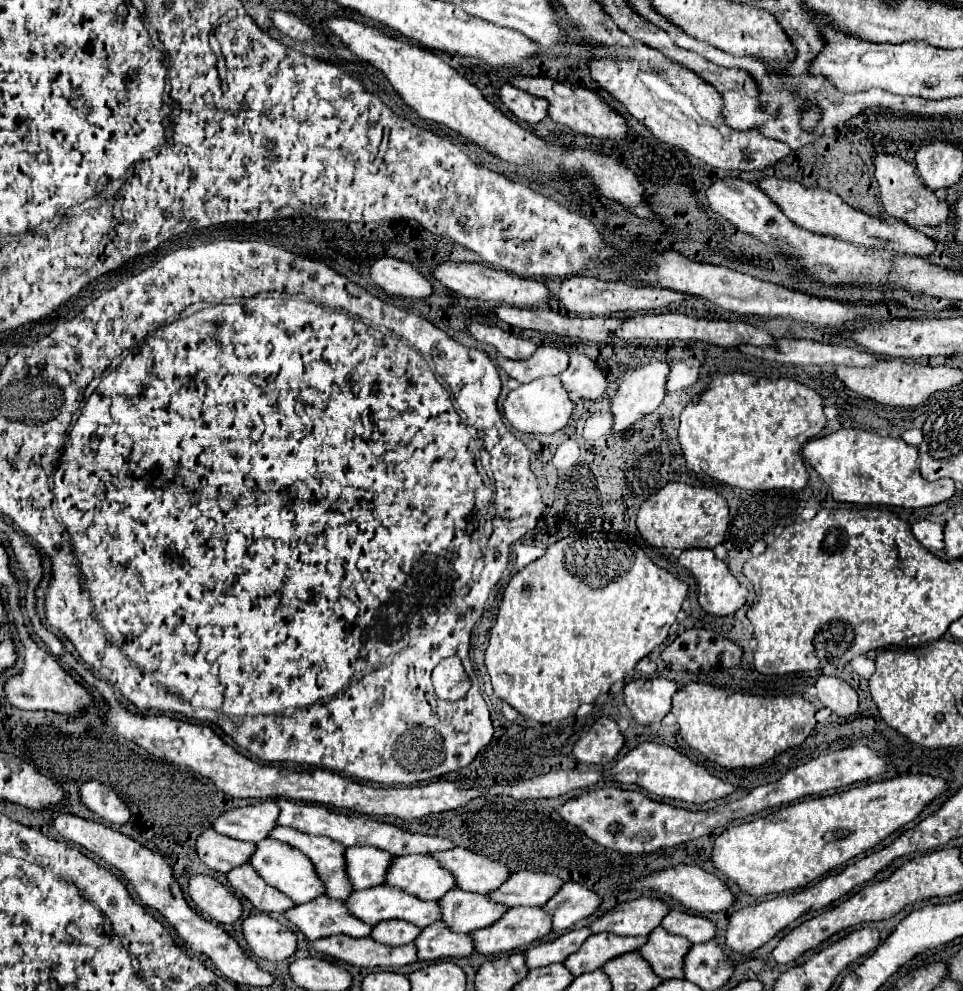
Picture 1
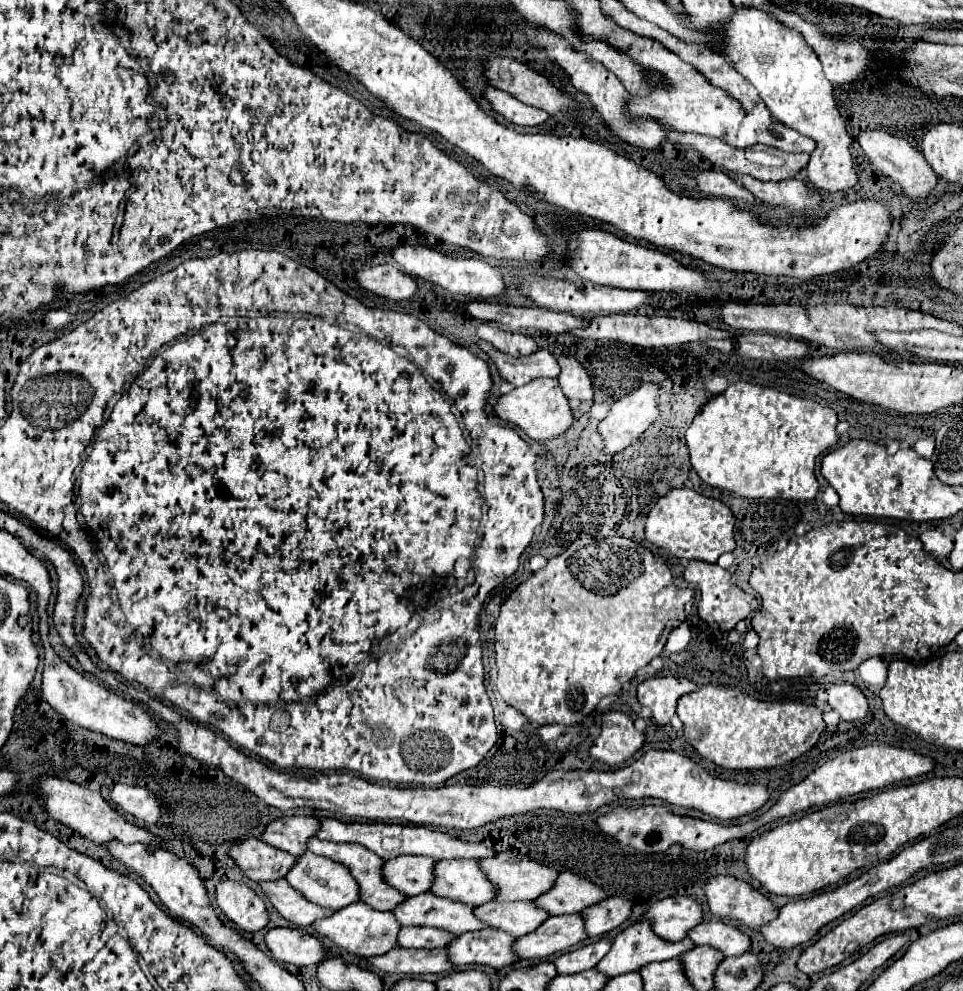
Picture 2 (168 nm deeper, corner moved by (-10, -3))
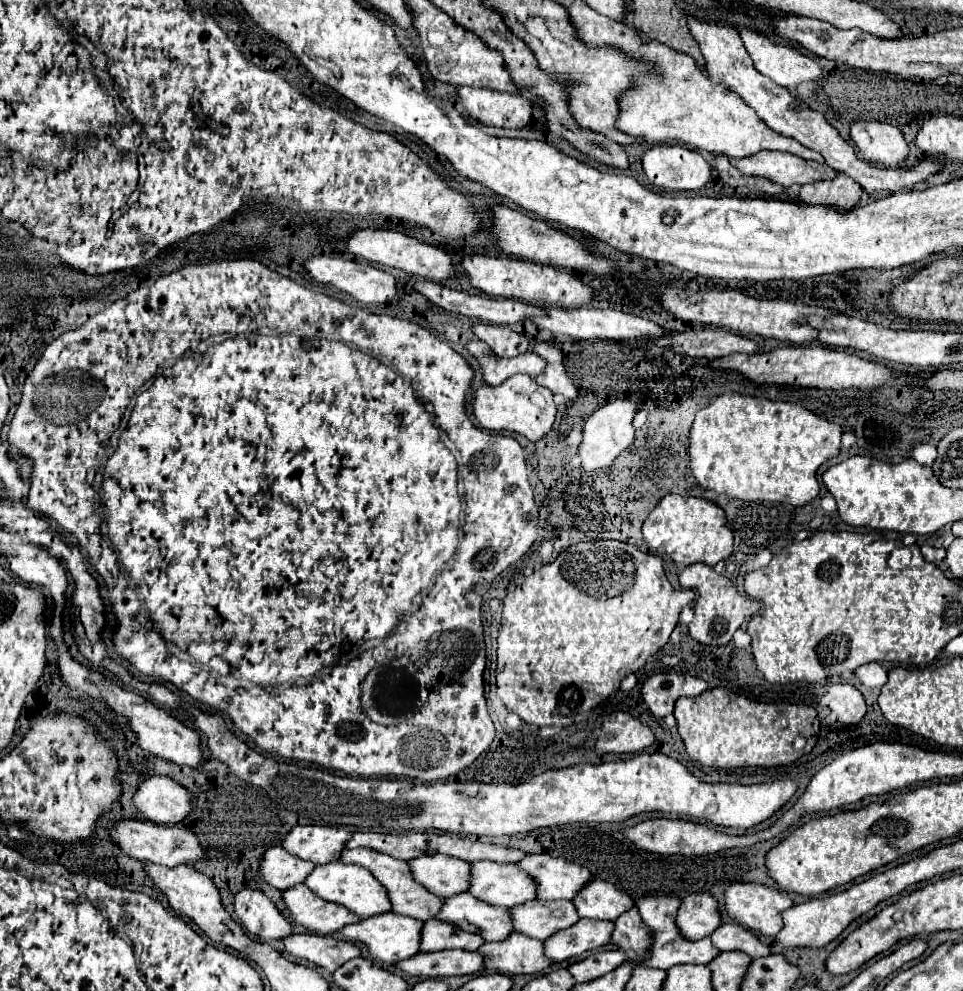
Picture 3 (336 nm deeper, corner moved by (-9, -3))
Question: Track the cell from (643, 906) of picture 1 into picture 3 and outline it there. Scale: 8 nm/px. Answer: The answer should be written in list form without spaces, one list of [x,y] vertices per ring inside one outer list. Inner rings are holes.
[[[693,893],[685,897],[681,911],[677,915],[679,931],[695,941],[709,937],[721,925],[719,903],[709,893]]]

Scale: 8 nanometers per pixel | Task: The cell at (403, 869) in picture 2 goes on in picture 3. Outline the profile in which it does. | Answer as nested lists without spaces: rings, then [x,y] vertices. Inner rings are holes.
[[[421,855],[421,859],[409,861],[417,883],[431,889],[435,895],[453,897],[469,889],[471,865],[447,855]]]

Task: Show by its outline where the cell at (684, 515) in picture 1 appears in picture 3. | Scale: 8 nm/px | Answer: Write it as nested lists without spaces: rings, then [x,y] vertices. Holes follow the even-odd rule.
[[[665,495],[643,523],[643,539],[651,551],[669,555],[679,567],[693,563],[713,567],[717,561],[728,559],[733,551],[733,533],[727,527],[723,509],[699,497]]]

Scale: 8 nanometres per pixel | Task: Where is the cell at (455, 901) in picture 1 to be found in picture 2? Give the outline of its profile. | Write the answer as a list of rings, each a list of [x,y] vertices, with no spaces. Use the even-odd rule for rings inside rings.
[[[490,901],[480,907],[474,907],[474,915],[484,925],[506,931],[512,937],[526,935],[526,931],[534,931],[534,927],[538,927],[546,919],[546,911],[536,907],[532,901]]]

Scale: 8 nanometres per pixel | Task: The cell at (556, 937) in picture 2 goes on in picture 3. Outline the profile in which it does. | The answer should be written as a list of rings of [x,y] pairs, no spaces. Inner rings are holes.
[[[579,919],[577,927],[561,931],[561,935],[553,935],[553,939],[547,939],[545,953],[555,961],[567,961],[579,957],[585,951],[599,949],[611,943],[613,927],[615,925],[611,921]]]

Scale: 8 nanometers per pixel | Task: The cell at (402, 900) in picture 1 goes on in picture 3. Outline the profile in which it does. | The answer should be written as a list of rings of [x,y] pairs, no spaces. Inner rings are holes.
[[[469,893],[449,897],[437,919],[469,933],[481,933],[487,941],[505,941],[515,931],[509,909],[483,903]]]

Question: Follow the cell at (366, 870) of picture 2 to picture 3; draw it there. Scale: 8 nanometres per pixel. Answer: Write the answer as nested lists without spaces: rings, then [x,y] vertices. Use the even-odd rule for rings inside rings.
[[[345,849],[341,855],[341,861],[343,863],[357,863],[357,865],[363,865],[365,869],[369,869],[373,873],[373,877],[387,889],[391,905],[393,905],[393,913],[397,913],[397,915],[429,921],[441,911],[441,907],[445,903],[443,897],[437,897],[435,893],[427,891],[423,885],[419,885],[413,879],[413,873],[411,873],[411,867],[407,861],[393,859],[391,855],[383,855],[383,853],[377,853],[371,849]]]

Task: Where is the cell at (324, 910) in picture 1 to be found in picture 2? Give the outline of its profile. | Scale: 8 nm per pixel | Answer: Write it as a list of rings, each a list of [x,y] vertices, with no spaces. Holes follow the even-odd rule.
[[[352,903],[342,909],[336,909],[332,915],[318,919],[314,925],[314,931],[330,939],[338,949],[344,949],[348,953],[370,957],[370,955],[382,955],[390,951],[390,947],[396,947],[396,935],[400,931],[400,923],[394,919],[394,915],[376,911],[364,903]]]

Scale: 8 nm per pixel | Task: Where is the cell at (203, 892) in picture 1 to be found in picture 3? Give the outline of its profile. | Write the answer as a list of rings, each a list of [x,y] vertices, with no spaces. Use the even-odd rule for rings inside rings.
[[[243,889],[235,895],[235,911],[241,925],[255,937],[287,939],[293,929],[291,923],[281,915],[281,911],[271,903],[271,899],[257,889]]]

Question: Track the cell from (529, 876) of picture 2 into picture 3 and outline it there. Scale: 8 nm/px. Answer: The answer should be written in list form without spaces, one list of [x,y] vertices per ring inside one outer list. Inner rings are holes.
[[[547,853],[527,855],[519,867],[523,867],[539,883],[537,899],[549,901],[575,899],[577,893],[593,879],[587,867]]]

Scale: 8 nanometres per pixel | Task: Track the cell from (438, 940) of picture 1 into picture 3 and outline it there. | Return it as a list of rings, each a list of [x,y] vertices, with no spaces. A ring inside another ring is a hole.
[[[513,933],[505,943],[485,943],[479,951],[489,955],[489,971],[507,975],[539,975],[555,963],[545,955],[543,941],[523,933]]]

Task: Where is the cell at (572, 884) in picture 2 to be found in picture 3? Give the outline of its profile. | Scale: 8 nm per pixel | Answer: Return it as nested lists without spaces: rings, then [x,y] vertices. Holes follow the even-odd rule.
[[[593,879],[589,885],[585,885],[581,895],[577,895],[573,903],[581,917],[603,921],[615,921],[619,915],[623,915],[635,905],[627,893],[599,879]]]

